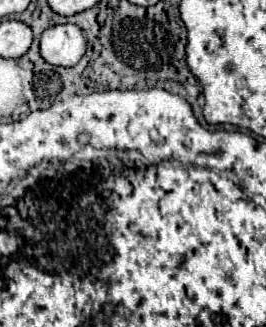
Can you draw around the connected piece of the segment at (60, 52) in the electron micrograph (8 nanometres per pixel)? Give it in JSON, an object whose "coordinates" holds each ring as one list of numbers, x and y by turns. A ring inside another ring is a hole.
{"coordinates":[[59,24,51,26,41,36,41,56,47,64,53,66,75,66,87,48,87,40,79,26]]}

